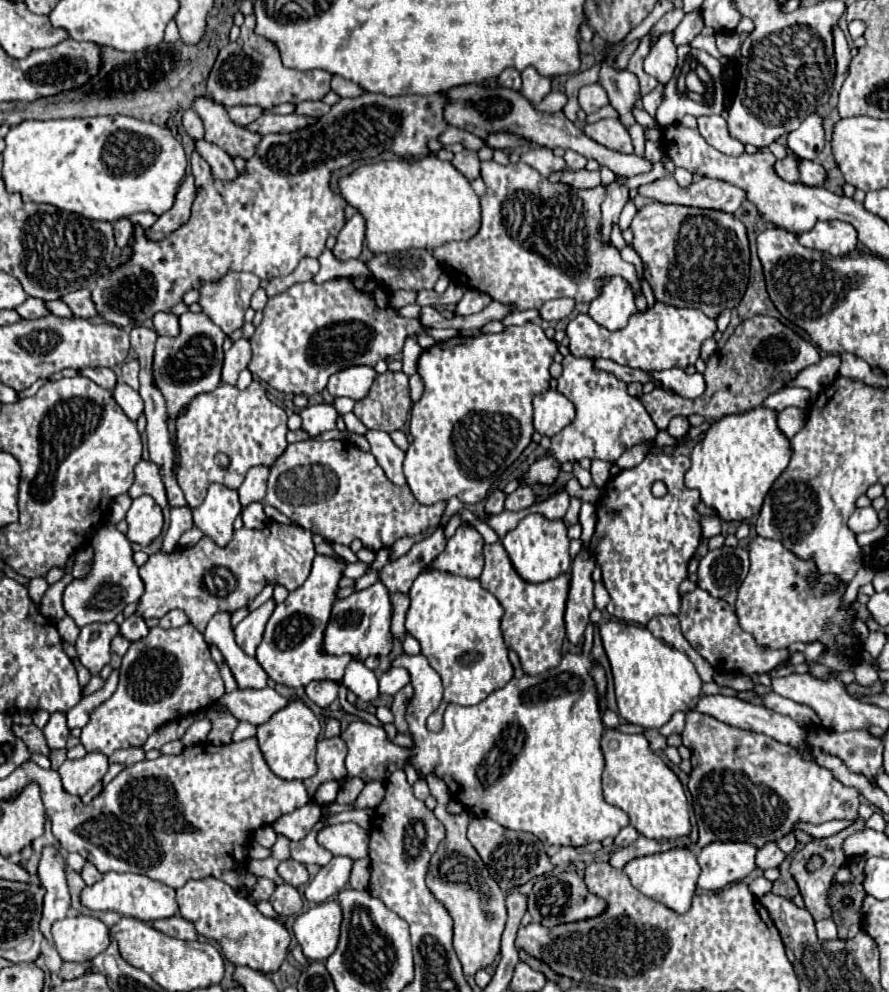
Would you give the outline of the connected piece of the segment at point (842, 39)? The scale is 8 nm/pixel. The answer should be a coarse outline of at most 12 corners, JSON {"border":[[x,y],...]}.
{"border":[[834,26],[836,72],[844,74],[850,64],[850,48],[844,32]]}

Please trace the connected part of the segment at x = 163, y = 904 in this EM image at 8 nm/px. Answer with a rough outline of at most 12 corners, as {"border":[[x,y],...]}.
{"border":[[106,872],[82,906],[144,922],[178,912],[174,888],[142,874]]}

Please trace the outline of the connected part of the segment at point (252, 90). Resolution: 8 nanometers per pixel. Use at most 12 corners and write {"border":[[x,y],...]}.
{"border":[[254,14],[220,50],[208,94],[226,108],[322,100],[332,76],[284,68]]}

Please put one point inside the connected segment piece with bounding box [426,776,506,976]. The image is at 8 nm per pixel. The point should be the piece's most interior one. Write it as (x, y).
(457, 877)

